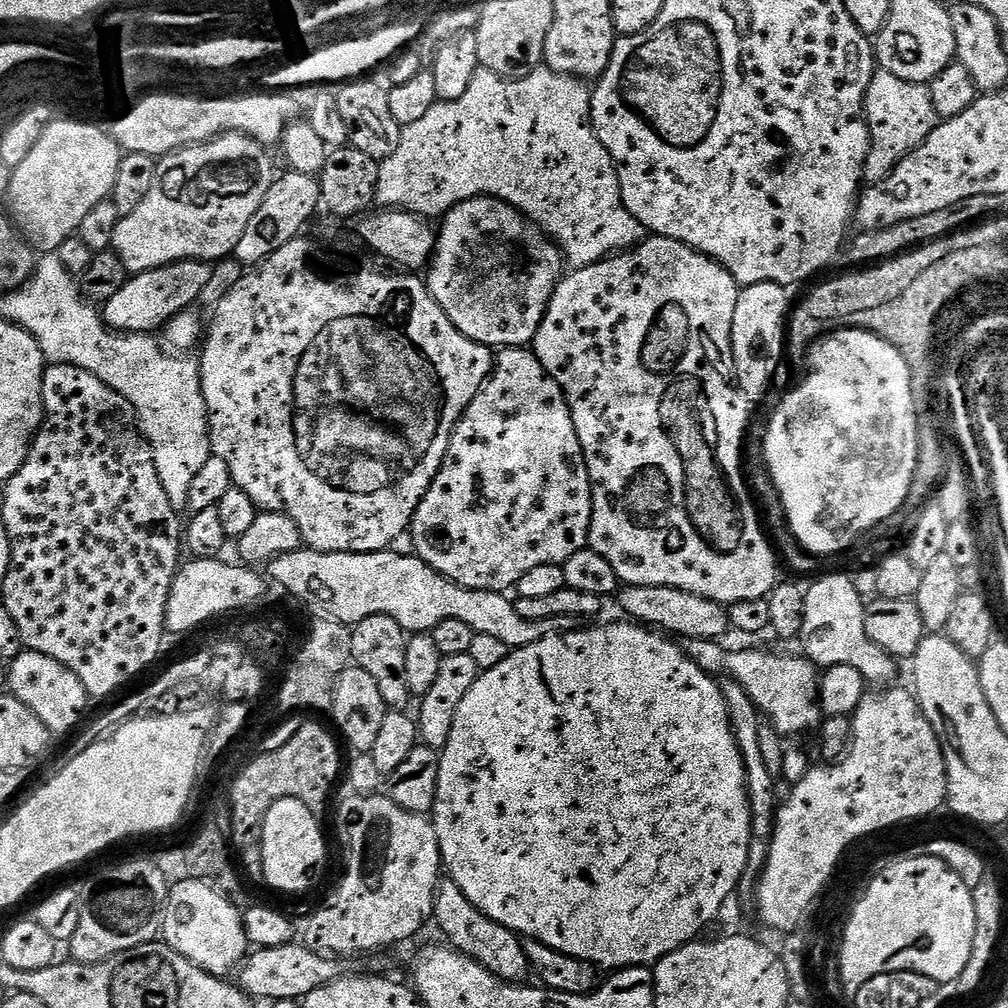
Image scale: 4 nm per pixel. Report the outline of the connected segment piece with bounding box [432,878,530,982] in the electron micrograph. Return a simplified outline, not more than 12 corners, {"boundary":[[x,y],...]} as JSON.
{"boundary":[[451,878],[432,920],[445,941],[498,979],[529,975],[521,937],[486,918]]}

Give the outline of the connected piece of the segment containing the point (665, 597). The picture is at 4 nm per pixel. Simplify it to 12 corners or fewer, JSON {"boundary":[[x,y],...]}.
{"boundary":[[666,586],[621,587],[629,621],[719,641],[725,605]]}

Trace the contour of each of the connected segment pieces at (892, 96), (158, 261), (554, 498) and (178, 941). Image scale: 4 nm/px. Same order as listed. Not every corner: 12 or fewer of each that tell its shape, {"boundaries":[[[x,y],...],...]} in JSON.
{"boundaries":[[[872,73],[864,119],[877,184],[938,123],[927,84]],[[222,132],[159,157],[117,219],[125,273],[220,262],[269,183]],[[499,349],[414,514],[415,555],[507,593],[588,547],[574,418]],[[207,880],[168,890],[163,943],[212,976],[250,952],[241,909]]]}

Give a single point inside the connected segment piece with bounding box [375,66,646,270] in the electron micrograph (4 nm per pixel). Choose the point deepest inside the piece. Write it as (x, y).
(530, 143)

